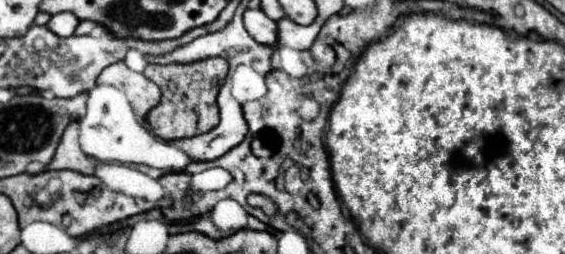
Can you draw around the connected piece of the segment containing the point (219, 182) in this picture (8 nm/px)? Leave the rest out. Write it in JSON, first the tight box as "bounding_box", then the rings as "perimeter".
{"bounding_box":[191,168,231,192],"perimeter":[[[211,168],[205,172],[199,172],[191,178],[191,190],[193,192],[209,192],[209,190],[221,190],[231,182],[231,174],[225,168]]]}

